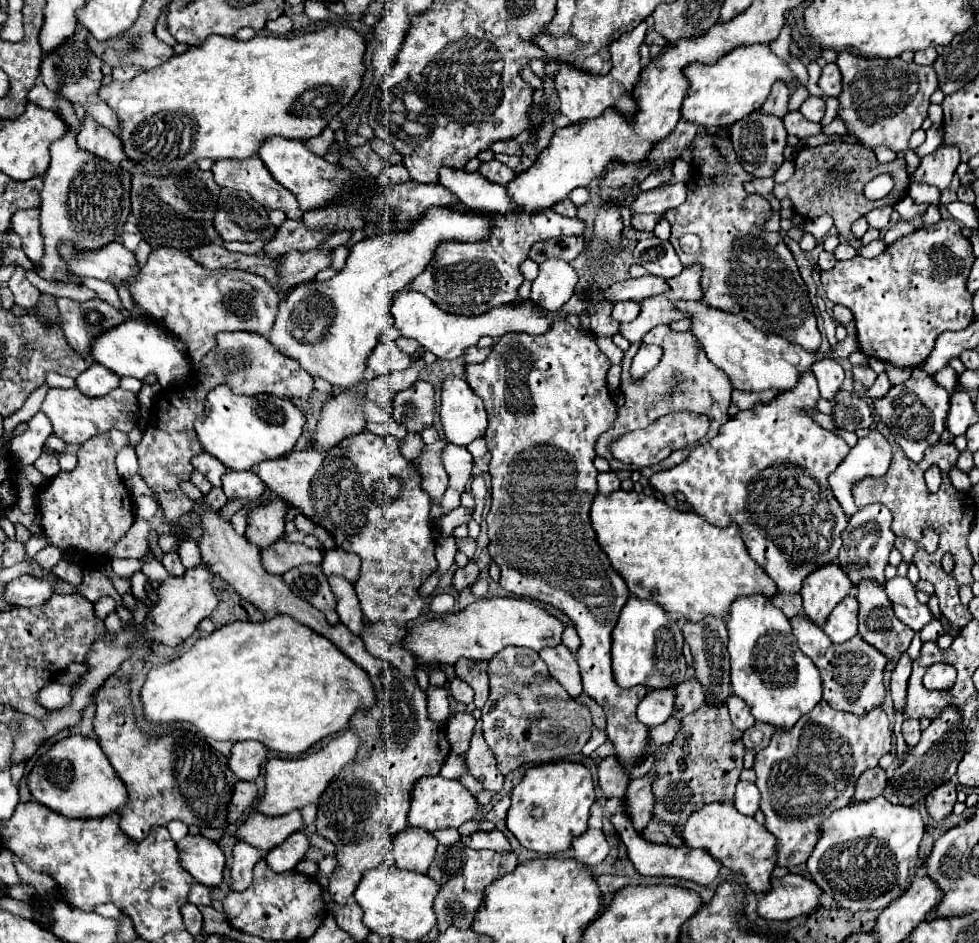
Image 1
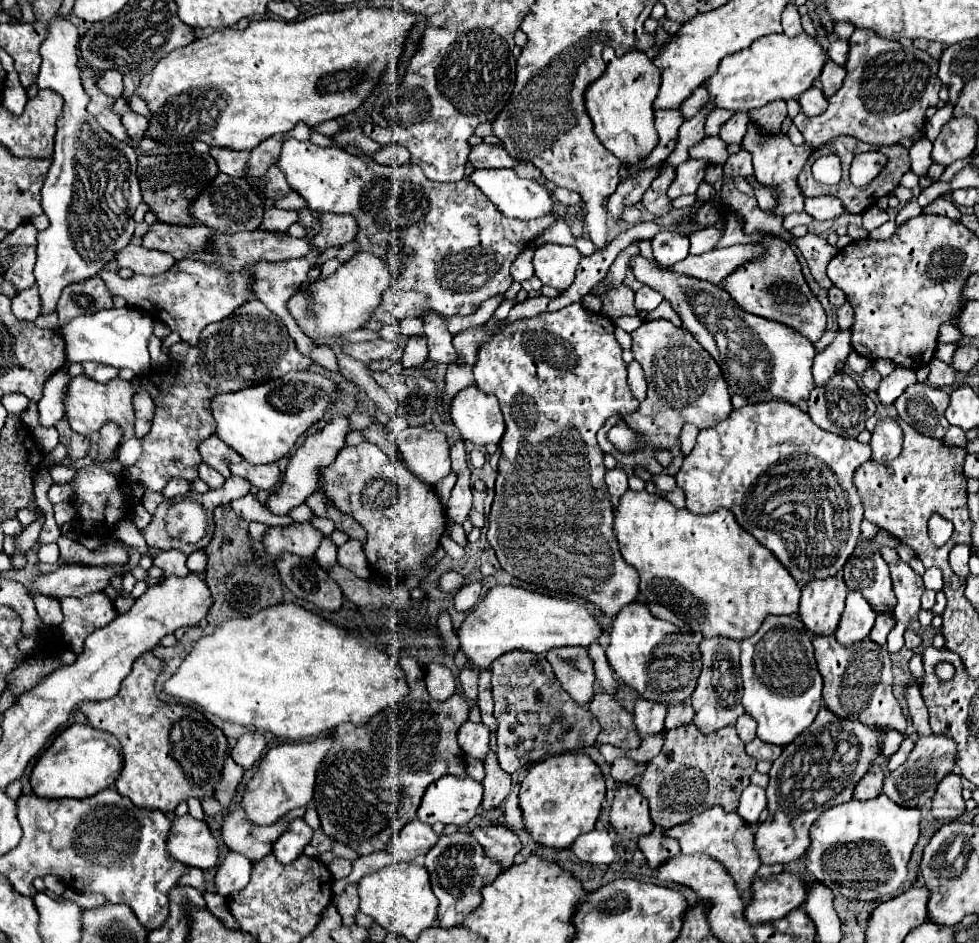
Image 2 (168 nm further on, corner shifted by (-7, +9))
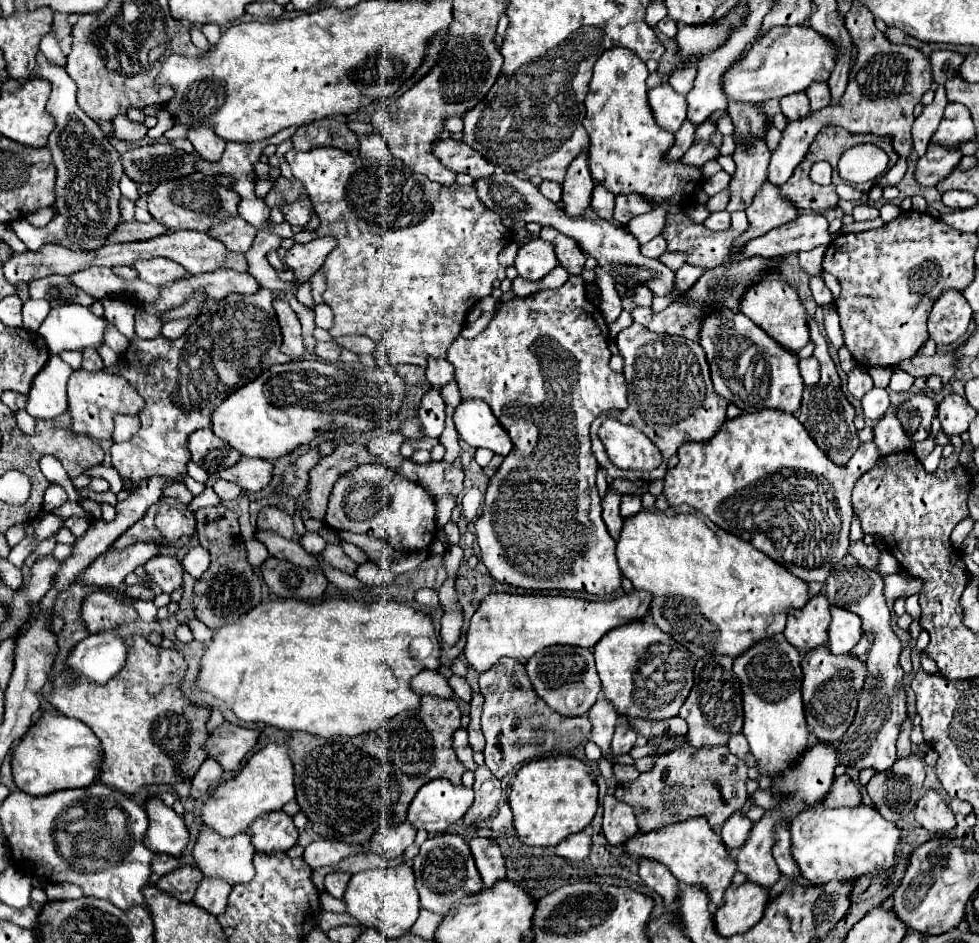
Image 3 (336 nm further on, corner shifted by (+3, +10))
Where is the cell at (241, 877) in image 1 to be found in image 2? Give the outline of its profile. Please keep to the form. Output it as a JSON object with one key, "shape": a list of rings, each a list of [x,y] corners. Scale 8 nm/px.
{"shape":[[[229,853],[217,869],[215,875],[215,891],[223,897],[237,893],[249,883],[251,877],[251,861],[239,853]]]}

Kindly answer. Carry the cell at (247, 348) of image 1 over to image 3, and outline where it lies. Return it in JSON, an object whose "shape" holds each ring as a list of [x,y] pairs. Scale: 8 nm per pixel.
{"shape":[[[261,288],[261,292],[257,294],[229,294],[223,300],[211,302],[205,308],[205,312],[195,318],[195,322],[187,328],[187,332],[181,338],[177,340],[167,340],[163,336],[157,336],[151,340],[135,338],[127,348],[127,352],[119,356],[121,362],[117,364],[115,370],[109,370],[109,372],[123,376],[145,400],[145,408],[139,414],[141,430],[131,440],[119,442],[119,444],[115,442],[111,446],[113,468],[119,472],[123,482],[127,480],[131,482],[129,490],[137,488],[137,484],[141,484],[151,476],[183,482],[183,478],[187,476],[187,462],[191,460],[191,454],[187,450],[187,438],[195,430],[207,428],[211,424],[209,420],[211,410],[219,406],[239,386],[249,384],[273,364],[291,362],[291,358],[281,352],[283,336],[281,336],[281,328],[279,328],[275,310],[271,306],[271,300],[273,300],[273,294],[265,292],[265,288]]]}

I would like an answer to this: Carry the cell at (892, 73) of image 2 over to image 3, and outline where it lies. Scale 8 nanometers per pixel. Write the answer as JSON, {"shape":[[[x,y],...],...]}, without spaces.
{"shape":[[[853,4],[853,8],[845,16],[845,28],[851,34],[851,40],[857,48],[857,60],[849,72],[849,84],[845,94],[841,96],[837,106],[821,108],[817,112],[807,114],[805,118],[793,120],[783,130],[783,140],[777,150],[771,154],[769,174],[767,178],[773,184],[785,184],[793,174],[797,164],[805,158],[813,138],[827,126],[841,126],[853,134],[875,134],[889,136],[893,140],[895,152],[903,158],[911,152],[911,124],[915,120],[913,108],[921,102],[923,94],[929,90],[933,76],[929,68],[929,58],[911,46],[897,46],[889,42],[873,24],[873,14],[861,4]]]}

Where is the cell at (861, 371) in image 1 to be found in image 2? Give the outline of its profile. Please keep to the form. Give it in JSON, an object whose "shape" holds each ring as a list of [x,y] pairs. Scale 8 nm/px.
{"shape":[[[873,365],[867,367],[861,377],[863,377],[863,385],[865,385],[869,391],[877,391],[879,381],[881,381],[881,375],[879,375],[879,371],[877,371]]]}

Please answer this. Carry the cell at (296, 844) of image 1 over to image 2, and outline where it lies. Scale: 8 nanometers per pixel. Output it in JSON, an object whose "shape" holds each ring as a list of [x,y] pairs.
{"shape":[[[303,819],[289,821],[287,829],[281,833],[279,841],[275,841],[275,845],[273,845],[273,855],[281,863],[295,861],[303,853],[305,845],[309,845],[311,835],[313,835],[313,829]]]}

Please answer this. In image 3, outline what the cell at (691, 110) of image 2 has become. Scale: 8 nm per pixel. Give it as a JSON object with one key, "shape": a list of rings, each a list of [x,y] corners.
{"shape":[[[691,62],[689,66],[683,66],[683,68],[675,68],[675,72],[669,78],[669,84],[673,86],[673,90],[677,94],[685,96],[693,88],[693,80],[695,80],[695,62]]]}

